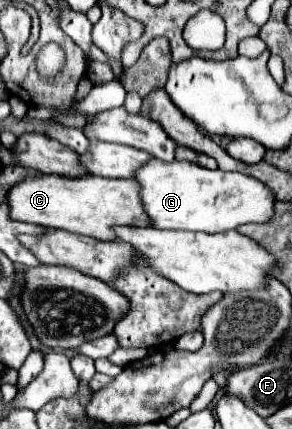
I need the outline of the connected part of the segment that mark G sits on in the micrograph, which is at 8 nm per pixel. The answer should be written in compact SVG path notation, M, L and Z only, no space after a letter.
M150 159L142 169L136 173L136 181L140 183L142 203L146 213L152 219L152 225L158 229L184 229L184 231L202 231L202 233L222 233L230 229L238 229L246 223L266 223L274 217L274 203L276 197L266 189L266 185L250 175L244 173L226 173L226 171L210 171L190 161L158 161Z

